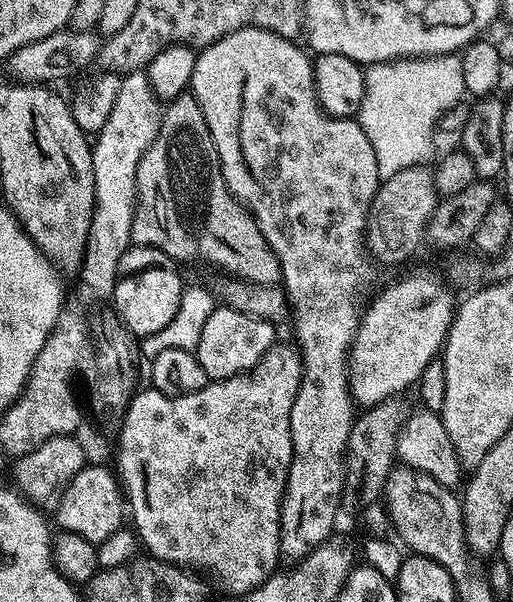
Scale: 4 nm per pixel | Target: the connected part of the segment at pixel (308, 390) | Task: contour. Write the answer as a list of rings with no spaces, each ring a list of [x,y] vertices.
[[[248,25],[245,29],[239,29],[233,33],[227,33],[224,37],[219,37],[213,45],[205,45],[197,52],[190,86],[190,95],[198,103],[198,107],[202,109],[202,115],[206,119],[206,127],[210,131],[216,154],[220,160],[220,170],[224,176],[226,187],[232,192],[232,196],[251,213],[253,220],[256,221],[256,226],[260,228],[264,236],[264,241],[280,264],[280,281],[287,308],[290,310],[290,317],[292,313],[292,333],[296,336],[294,345],[300,357],[300,386],[298,393],[294,395],[294,407],[290,407],[292,458],[290,459],[288,482],[284,488],[284,501],[280,505],[280,552],[285,558],[292,557],[291,559],[304,557],[310,551],[318,548],[327,537],[333,536],[335,529],[332,528],[336,525],[336,508],[339,507],[340,501],[342,502],[348,440],[352,425],[358,416],[357,406],[352,400],[352,388],[348,385],[348,353],[351,352],[356,333],[360,330],[362,310],[367,306],[374,293],[372,280],[376,277],[377,266],[369,252],[366,234],[368,232],[368,212],[372,206],[374,195],[380,190],[381,182],[378,159],[375,158],[370,139],[367,138],[360,126],[359,120],[331,117],[329,113],[324,112],[316,94],[316,70],[313,58],[311,56],[308,58],[298,46],[296,41],[288,41],[274,31]]]

